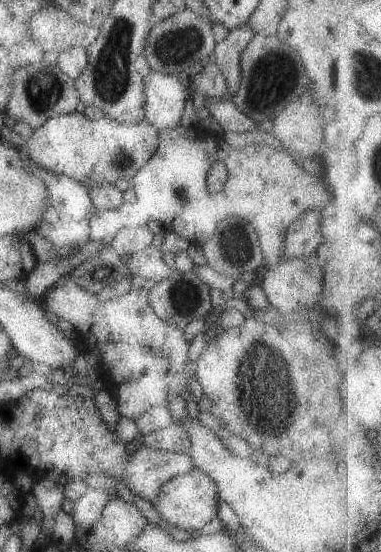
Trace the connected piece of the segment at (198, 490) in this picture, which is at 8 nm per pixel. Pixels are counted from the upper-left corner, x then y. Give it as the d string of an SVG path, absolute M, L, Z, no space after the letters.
M190 468L189 472L174 476L165 481L159 493L150 502L152 508L168 525L197 534L203 525L217 517L216 508L219 497L216 484L201 469Z

